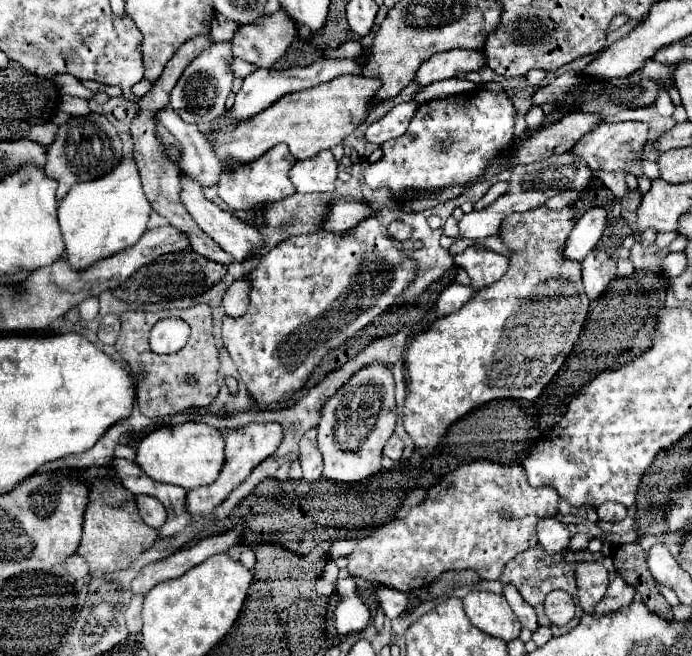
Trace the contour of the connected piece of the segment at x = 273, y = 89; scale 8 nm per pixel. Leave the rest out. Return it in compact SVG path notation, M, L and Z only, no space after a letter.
M323 58L323 60L317 60L311 66L289 68L289 70L283 70L283 72L273 72L273 70L267 70L267 68L257 68L249 76L243 78L243 86L235 94L237 100L235 100L233 108L229 110L229 114L231 114L231 118L235 122L241 122L241 120L247 120L251 116L259 114L261 110L265 110L267 106L271 106L277 98L281 98L281 96L285 96L289 92L297 92L297 90L303 90L303 88L317 86L321 82L333 80L339 74L359 74L359 66L357 66L359 62L357 60L359 58L355 58L355 60L329 60L329 58Z

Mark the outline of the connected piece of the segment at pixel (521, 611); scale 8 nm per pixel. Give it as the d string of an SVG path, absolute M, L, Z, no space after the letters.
M505 586L503 596L507 598L507 602L509 602L511 610L515 612L515 616L519 618L521 626L527 628L527 630L531 630L531 632L535 632L539 624L537 624L537 616L535 616L533 606L529 606L529 604L521 598L521 594L515 590L515 586Z

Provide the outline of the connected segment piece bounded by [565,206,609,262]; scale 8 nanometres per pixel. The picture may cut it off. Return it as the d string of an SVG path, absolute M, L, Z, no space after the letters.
M595 206L591 210L587 210L577 220L577 224L575 224L575 228L565 244L565 256L581 262L587 256L587 252L597 246L607 224L609 224L609 218L607 218L605 206Z

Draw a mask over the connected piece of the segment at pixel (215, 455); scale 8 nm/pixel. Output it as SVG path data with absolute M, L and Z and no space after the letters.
M185 422L175 426L163 426L147 434L137 448L135 462L145 476L157 482L175 484L185 490L193 490L205 484L213 484L217 480L225 458L223 446L225 442L221 438L221 432L215 430L213 426L201 422Z

